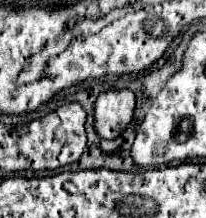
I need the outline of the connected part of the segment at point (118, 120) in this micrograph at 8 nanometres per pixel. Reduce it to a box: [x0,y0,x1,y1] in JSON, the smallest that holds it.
[96,89,136,139]

